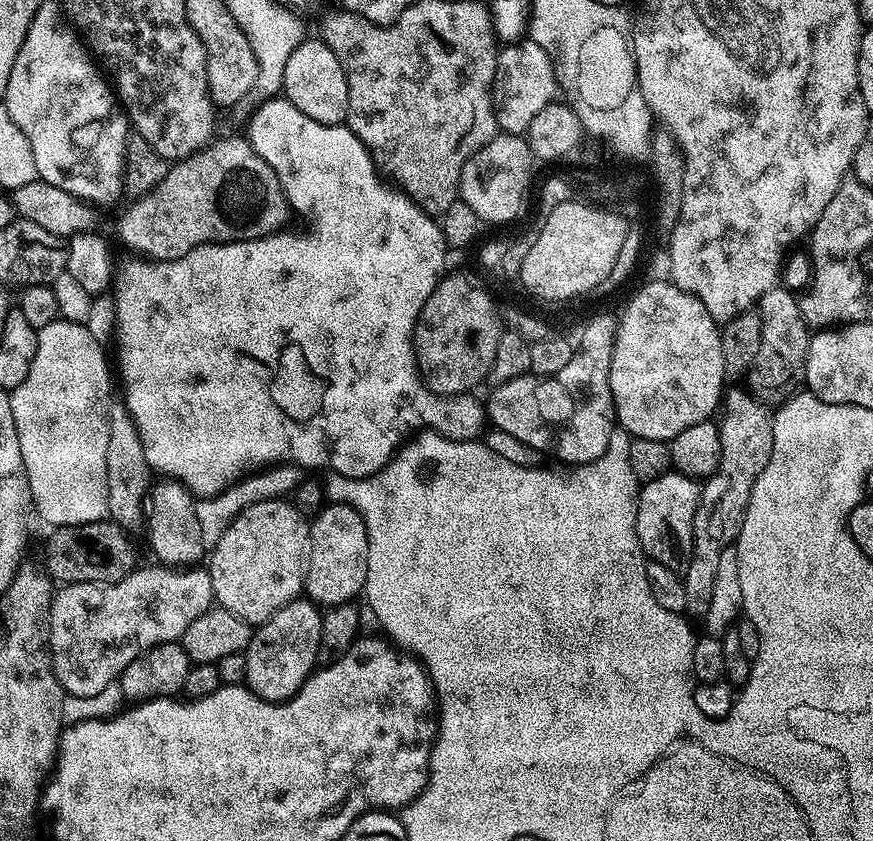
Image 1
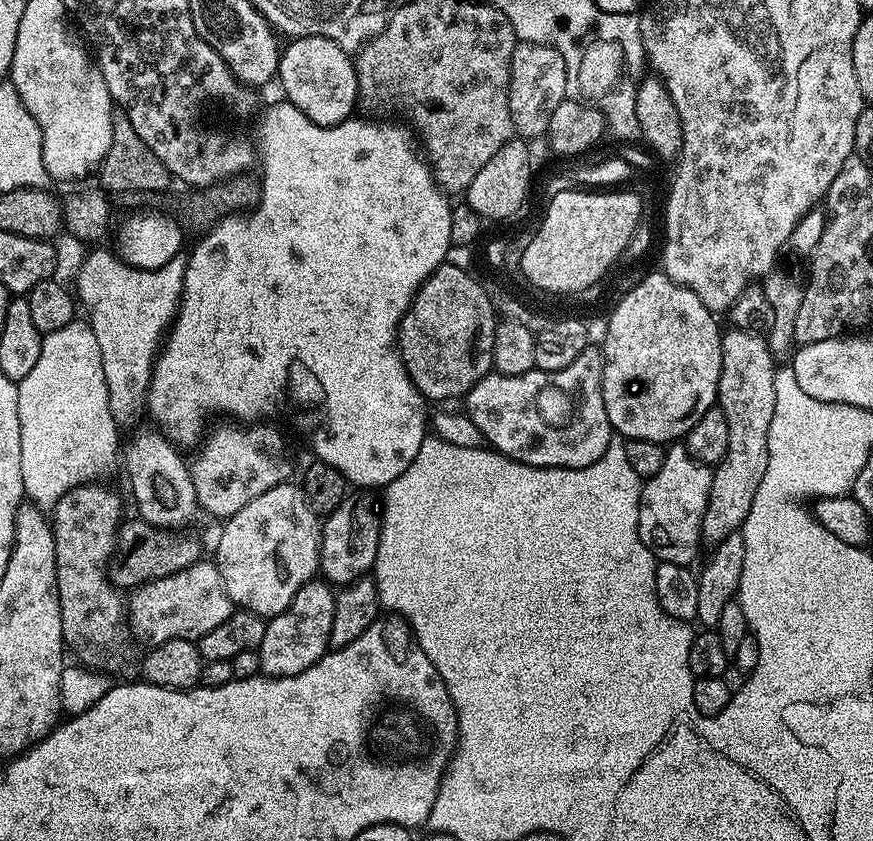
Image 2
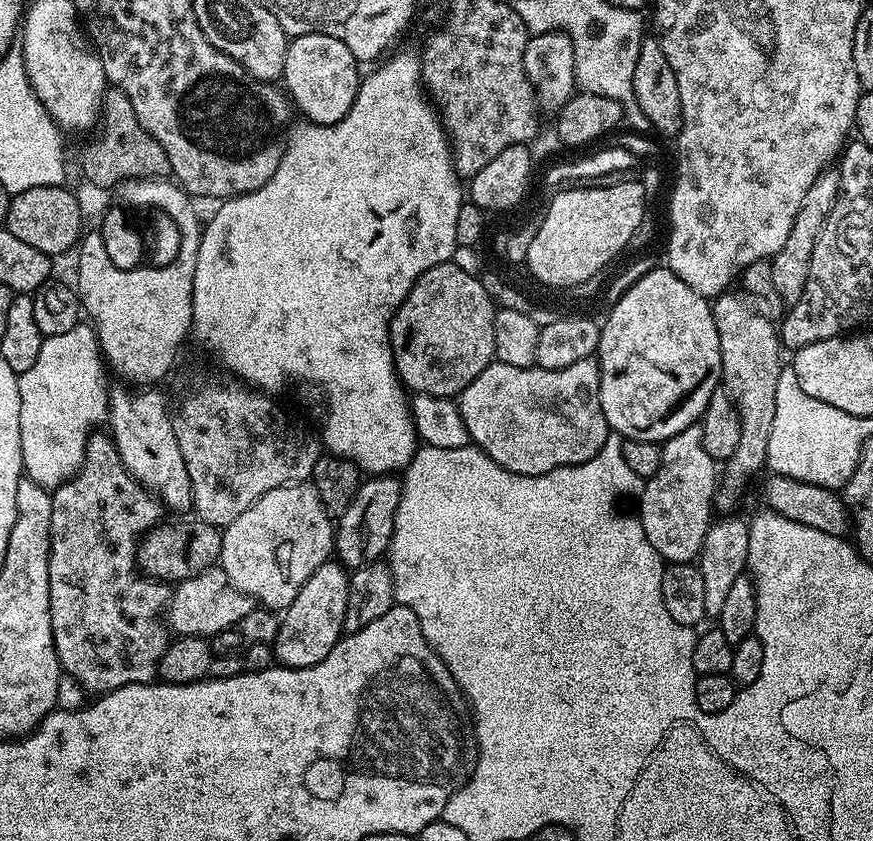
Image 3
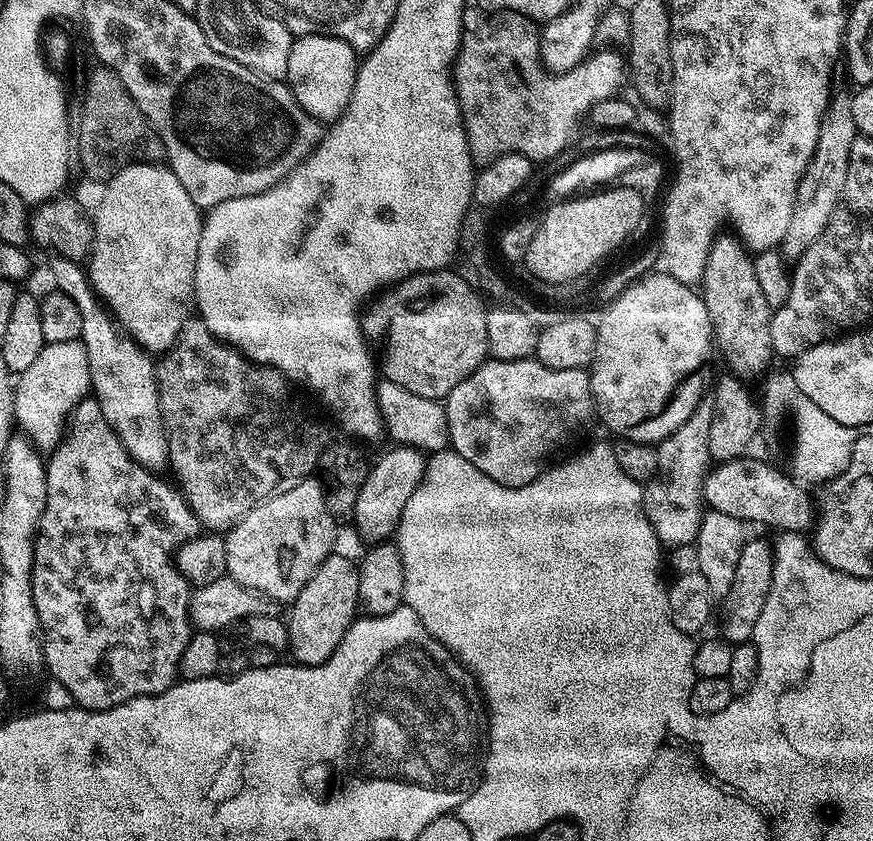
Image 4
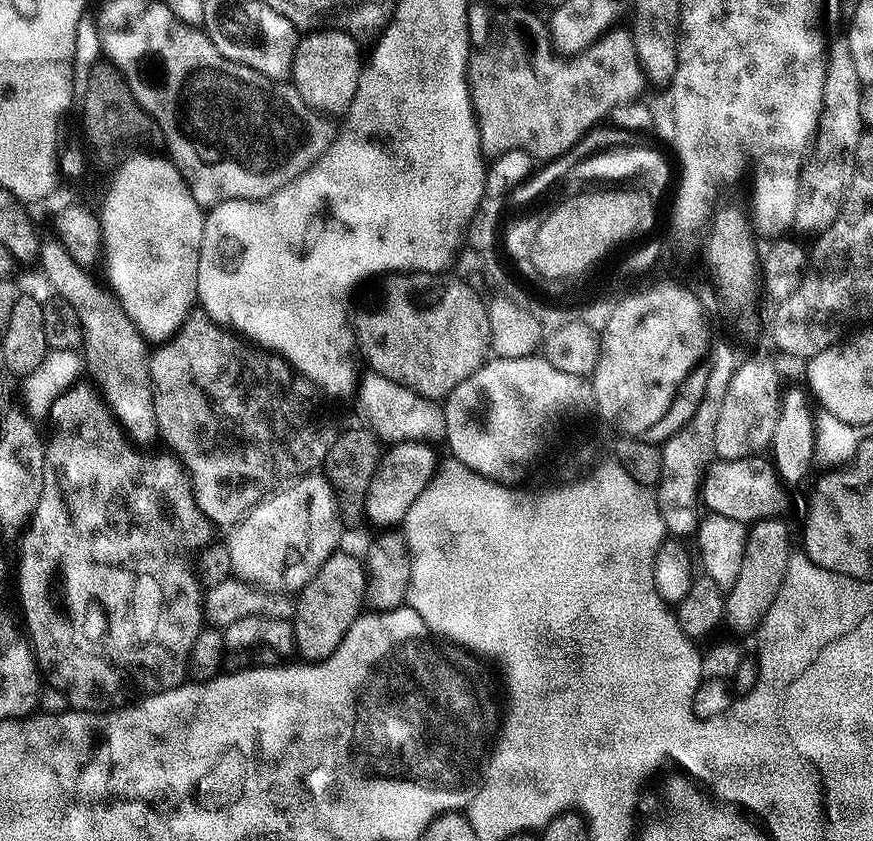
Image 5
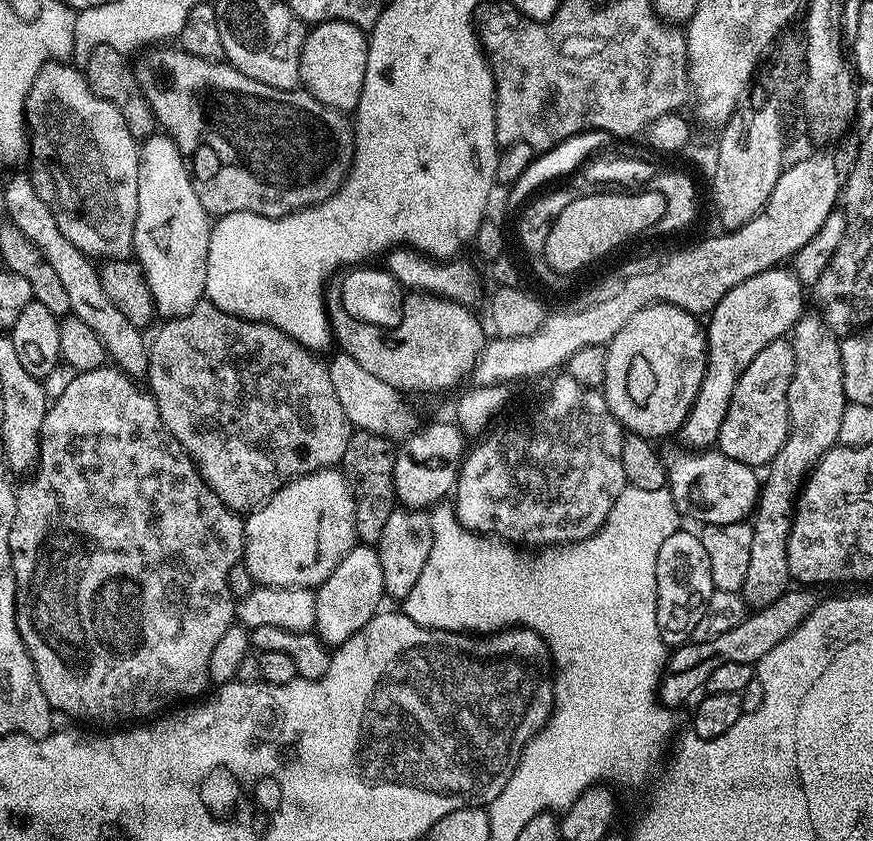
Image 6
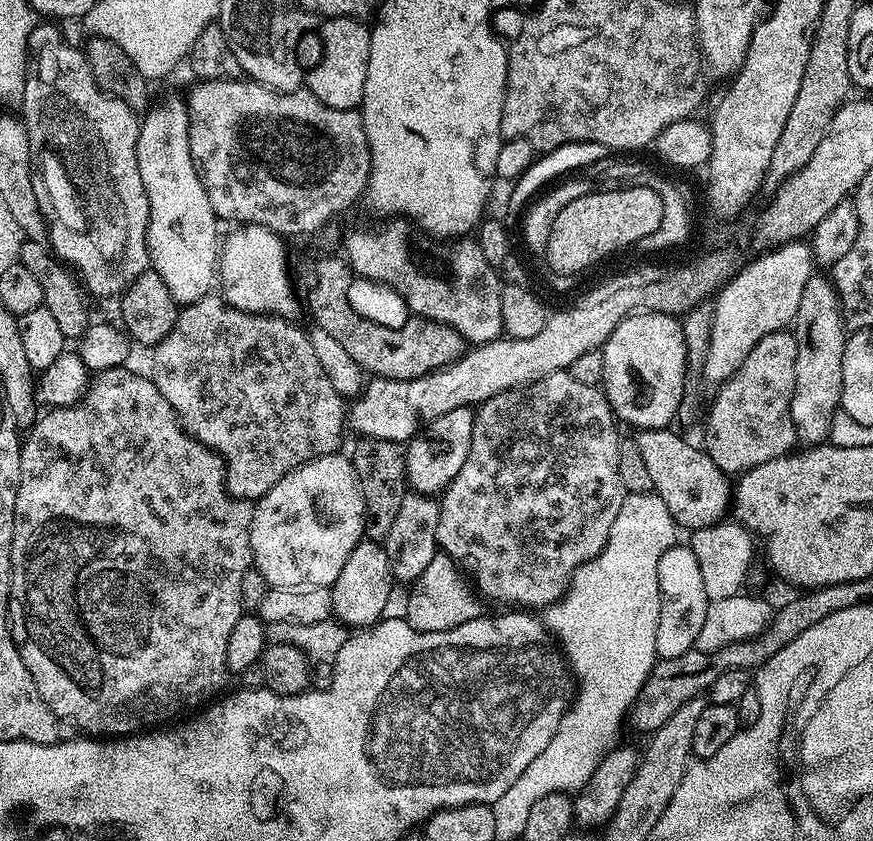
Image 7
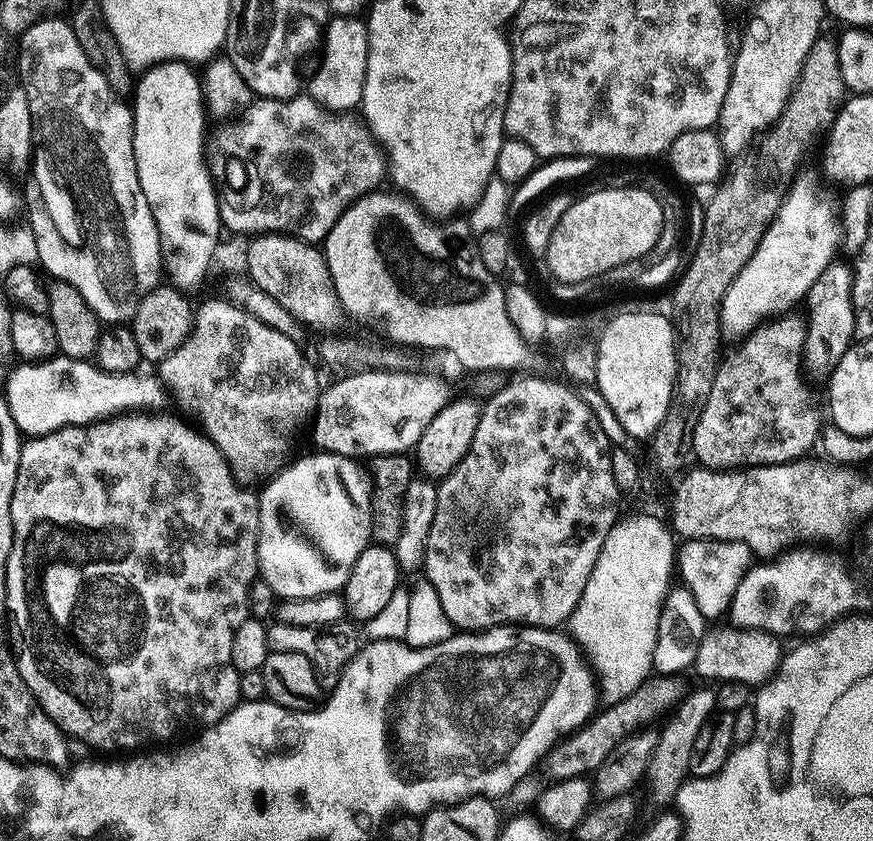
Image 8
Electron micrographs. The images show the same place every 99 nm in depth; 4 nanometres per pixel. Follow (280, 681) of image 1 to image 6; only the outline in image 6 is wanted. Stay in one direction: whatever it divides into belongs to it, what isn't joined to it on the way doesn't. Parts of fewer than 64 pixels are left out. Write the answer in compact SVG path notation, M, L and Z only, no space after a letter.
M354 546L344 555L342 562L315 589L316 626L315 633L323 644L339 646L345 644L366 622L370 622L381 611L380 600L385 599L382 582L382 566L372 546Z

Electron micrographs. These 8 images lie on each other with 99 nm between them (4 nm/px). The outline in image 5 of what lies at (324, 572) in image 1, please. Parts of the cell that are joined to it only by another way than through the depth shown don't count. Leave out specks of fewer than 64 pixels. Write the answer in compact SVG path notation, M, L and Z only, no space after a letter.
M406 440L402 444L392 444L383 453L380 468L376 471L374 482L370 484L364 511L369 521L373 520L384 530L403 525L406 514L432 483L438 472L436 452L431 443L423 440Z

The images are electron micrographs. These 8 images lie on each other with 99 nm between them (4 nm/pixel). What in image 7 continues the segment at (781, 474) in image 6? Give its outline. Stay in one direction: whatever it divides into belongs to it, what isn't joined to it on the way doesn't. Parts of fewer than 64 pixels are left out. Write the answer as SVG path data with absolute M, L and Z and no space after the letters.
M822 272L813 273L803 287L794 321L796 338L795 388L791 396L791 418L799 441L809 445L825 443L832 422L840 408L842 390L842 358L848 334L840 306L840 296L831 279Z

